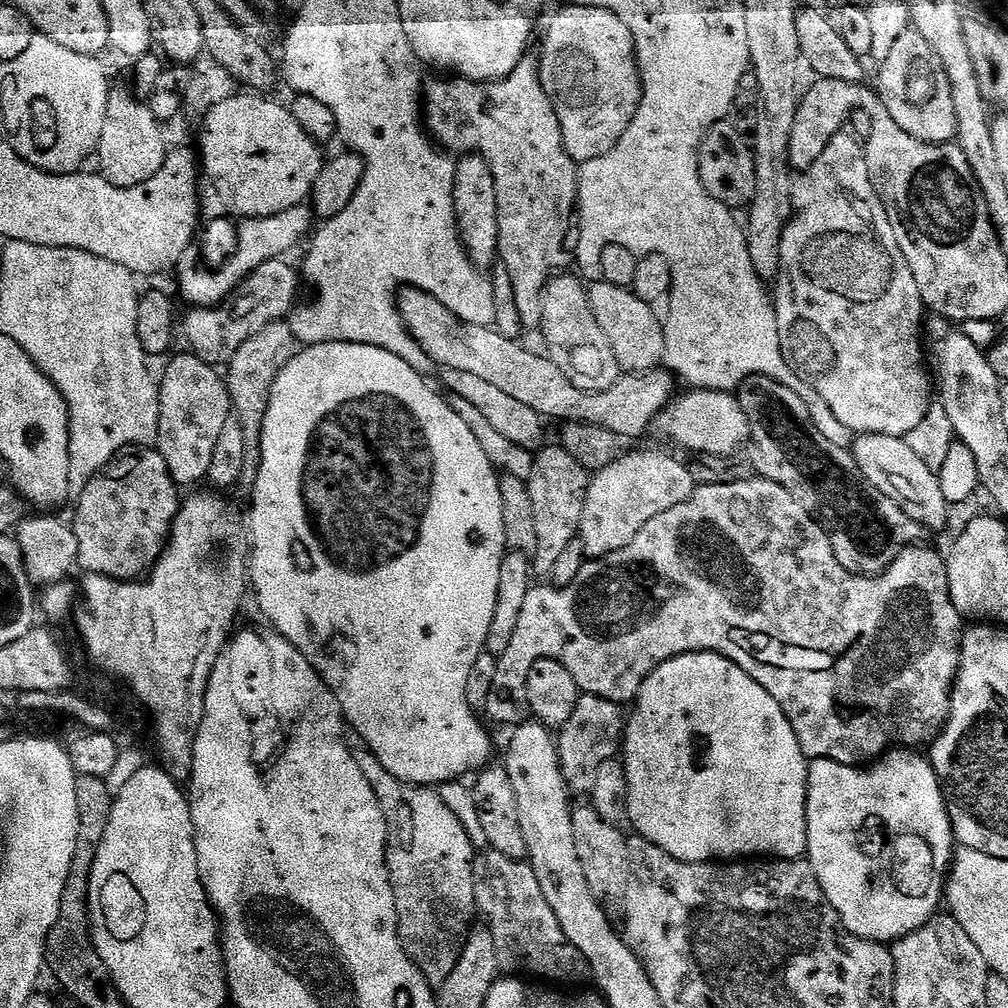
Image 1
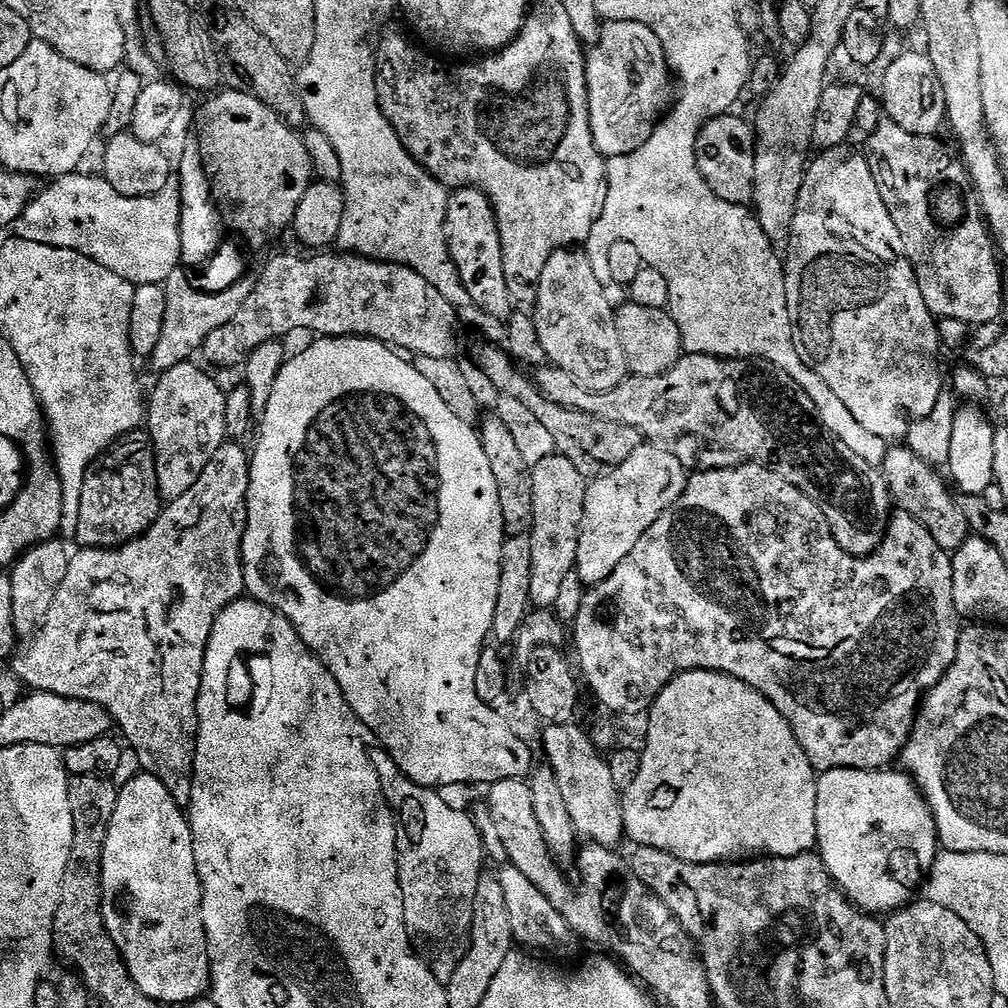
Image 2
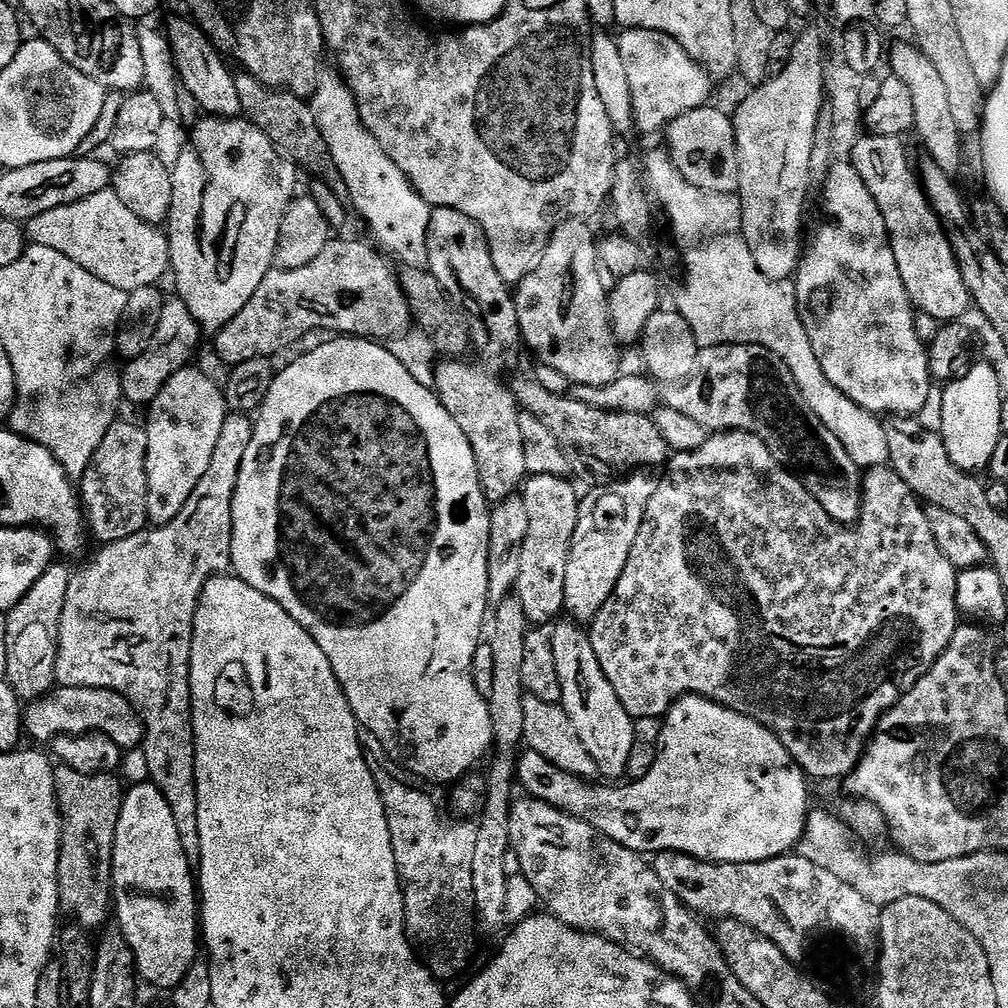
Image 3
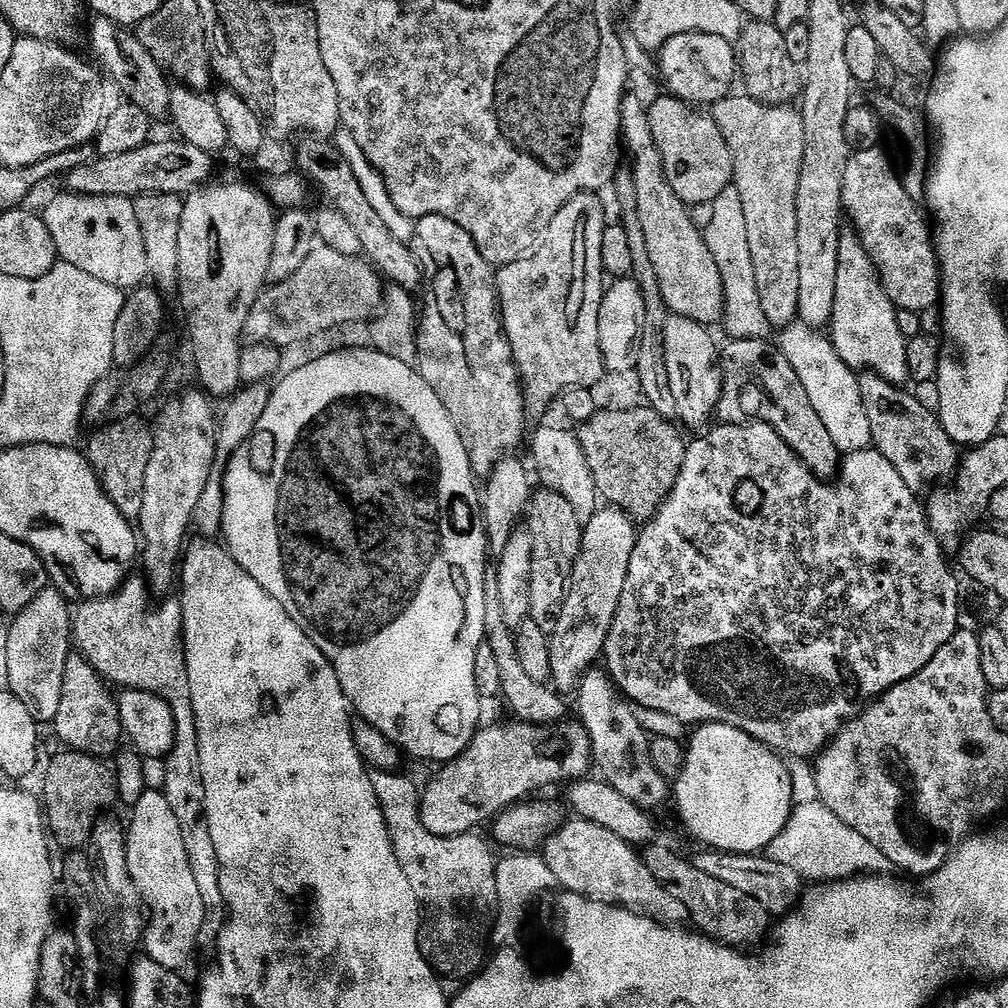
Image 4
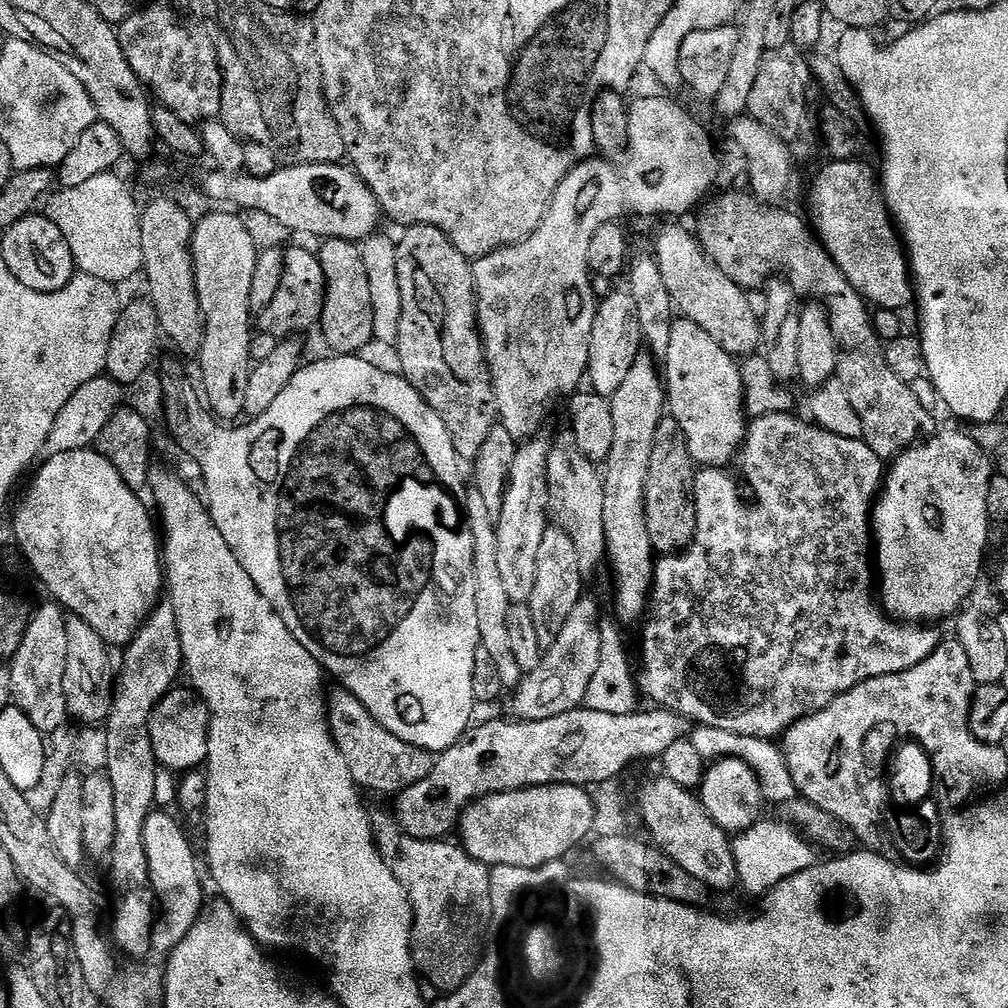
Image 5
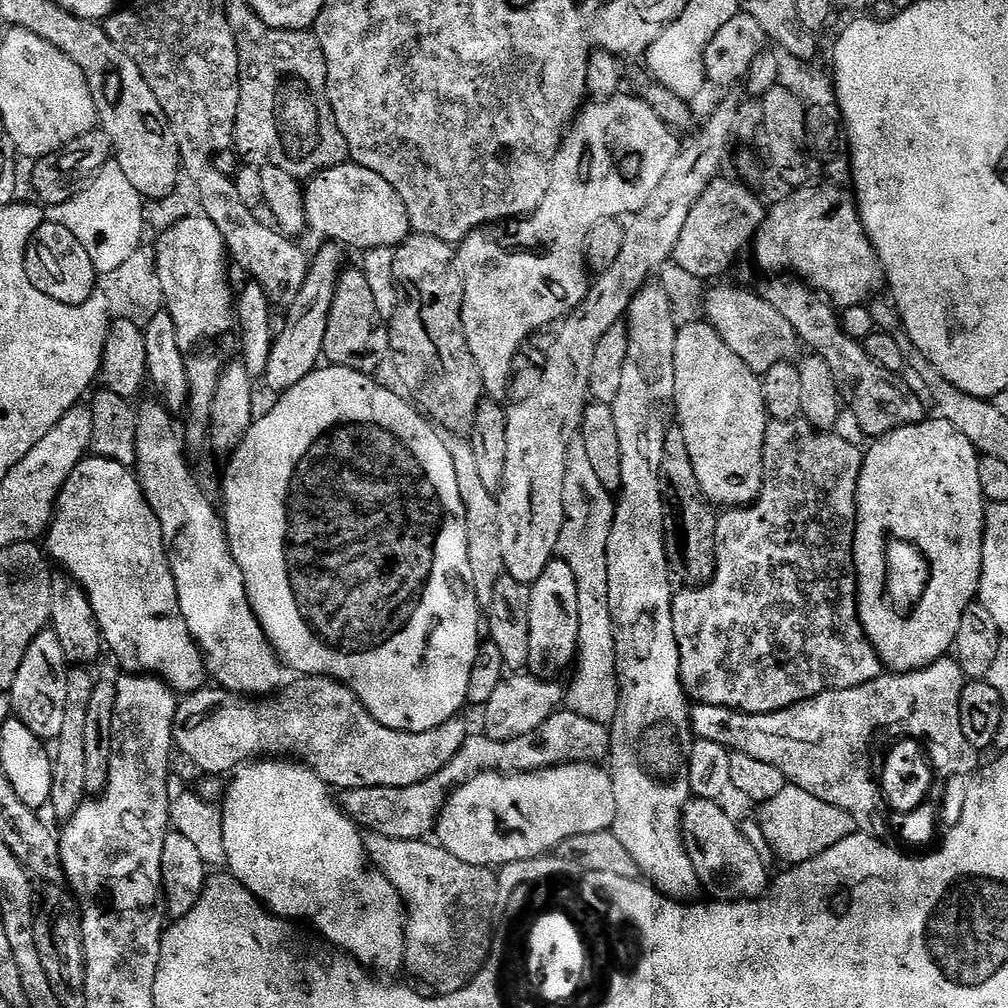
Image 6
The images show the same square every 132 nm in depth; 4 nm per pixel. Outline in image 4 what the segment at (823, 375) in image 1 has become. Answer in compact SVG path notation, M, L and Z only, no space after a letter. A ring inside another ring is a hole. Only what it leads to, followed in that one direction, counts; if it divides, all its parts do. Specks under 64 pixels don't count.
M844 230L840 233L840 245L838 246L838 278L834 285L834 314L832 322L826 332L830 337L836 356L853 370L873 372L886 382L897 386L909 383L908 367L906 366L906 346L902 330L898 330L898 309L890 302L884 287L880 285L880 276L876 273L874 262L862 246L862 242L856 237L855 231Z

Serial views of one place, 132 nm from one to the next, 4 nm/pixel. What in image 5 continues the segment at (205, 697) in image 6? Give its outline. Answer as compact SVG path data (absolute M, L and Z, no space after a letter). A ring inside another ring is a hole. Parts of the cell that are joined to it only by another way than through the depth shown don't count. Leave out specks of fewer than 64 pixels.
M343 686L329 691L328 725L332 731L332 740L342 750L342 758L346 758L346 766L350 766L350 774L361 789L369 788L372 792L392 792L399 794L404 789L414 786L414 782L422 782L430 770L434 770L436 756L425 748L402 742L386 726L382 726L366 710L363 702L353 692ZM173 687L171 692L160 699L148 723L157 765L177 774L199 769L207 761L208 727L212 717L208 712L208 705L191 687L180 687Z

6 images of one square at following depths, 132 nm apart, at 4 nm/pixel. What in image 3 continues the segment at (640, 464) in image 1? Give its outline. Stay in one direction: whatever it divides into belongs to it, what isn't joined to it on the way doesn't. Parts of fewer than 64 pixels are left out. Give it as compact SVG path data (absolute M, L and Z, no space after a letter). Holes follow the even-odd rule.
M628 474L616 478L605 488L596 488L580 502L578 526L570 546L570 558L566 562L566 594L564 606L567 615L577 622L590 622L606 606L622 570L626 570L626 558L638 538L642 518L650 498L654 498L657 481L648 474Z

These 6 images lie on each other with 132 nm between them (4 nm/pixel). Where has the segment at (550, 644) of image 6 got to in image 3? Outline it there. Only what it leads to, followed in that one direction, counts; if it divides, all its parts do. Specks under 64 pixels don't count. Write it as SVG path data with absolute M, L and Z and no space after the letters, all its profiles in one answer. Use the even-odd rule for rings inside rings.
M538 474L529 475L522 485L530 527L526 529L526 542L522 544L522 563L518 566L514 595L522 602L522 610L532 626L551 625L565 611L566 562L578 526L581 502L570 481L554 474Z

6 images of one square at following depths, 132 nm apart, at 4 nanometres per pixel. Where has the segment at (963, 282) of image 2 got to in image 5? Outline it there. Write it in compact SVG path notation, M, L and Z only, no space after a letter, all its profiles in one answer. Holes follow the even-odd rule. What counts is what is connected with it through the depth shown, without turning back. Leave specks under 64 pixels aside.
M863 159L834 160L825 163L825 168L817 174L812 182L812 220L814 231L830 254L832 261L846 274L850 286L858 290L858 294L877 309L895 308L904 310L914 300L914 281L910 271L910 261L902 243L897 225L884 201L882 184L871 176L872 168Z

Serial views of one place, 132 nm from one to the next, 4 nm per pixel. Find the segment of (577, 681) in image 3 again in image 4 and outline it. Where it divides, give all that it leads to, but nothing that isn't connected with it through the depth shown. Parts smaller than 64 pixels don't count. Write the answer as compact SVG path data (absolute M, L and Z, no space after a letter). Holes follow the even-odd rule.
M596 671L585 672L574 689L574 712L580 715L578 723L588 735L595 771L600 771L597 772L599 779L618 790L622 798L630 798L630 802L634 802L638 807L653 810L652 808L658 807L667 796L669 799L669 781L654 770L648 757L649 737L638 722L633 709L618 695L607 671Z

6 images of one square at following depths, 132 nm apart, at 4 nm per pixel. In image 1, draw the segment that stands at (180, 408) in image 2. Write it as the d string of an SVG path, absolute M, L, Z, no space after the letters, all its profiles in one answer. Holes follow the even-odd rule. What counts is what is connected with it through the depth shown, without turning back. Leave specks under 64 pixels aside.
M173 355L168 365L164 368L164 377L159 377L158 387L160 390L160 439L158 450L162 458L166 458L166 466L174 478L177 486L184 484L196 484L207 477L210 470L210 458L214 458L214 445L218 442L218 433L228 417L233 415L232 399L228 393L228 386L223 375L220 376L215 367L199 360L196 356Z

